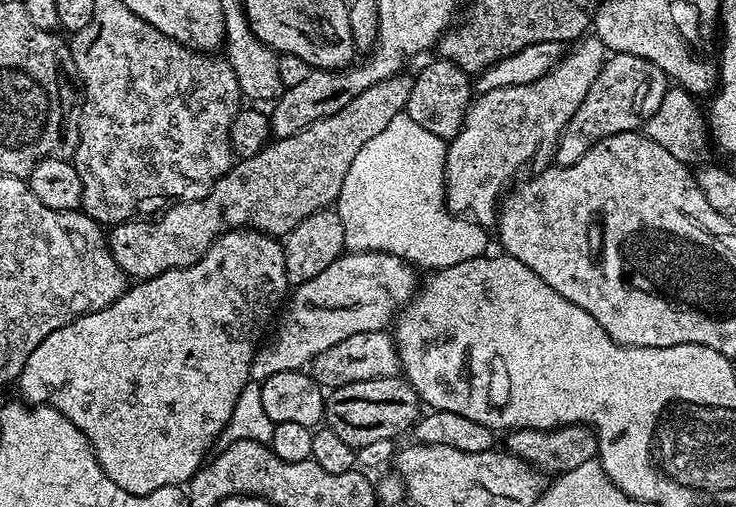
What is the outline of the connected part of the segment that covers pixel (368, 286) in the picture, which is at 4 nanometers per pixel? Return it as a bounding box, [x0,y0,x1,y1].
[251,253,418,382]

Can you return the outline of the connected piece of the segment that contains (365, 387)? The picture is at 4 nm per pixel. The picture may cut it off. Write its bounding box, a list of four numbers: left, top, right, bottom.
[325,375,422,449]

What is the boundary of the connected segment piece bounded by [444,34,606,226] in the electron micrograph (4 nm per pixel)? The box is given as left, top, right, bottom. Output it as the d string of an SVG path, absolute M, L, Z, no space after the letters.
M595 34L585 35L575 41L573 48L576 48L573 52L572 49L565 51L562 59L550 70L550 74L542 74L538 82L502 86L502 90L481 92L473 99L462 122L462 130L458 130L453 140L447 141L444 193L448 199L448 208L456 215L474 220L477 224L495 225L498 219L498 205L506 189L517 179L515 176L543 148L551 149L559 140L562 129L568 125L570 118L574 118L578 106L582 106L582 98L586 98L586 90L594 86L594 78L598 78L606 59L604 44Z

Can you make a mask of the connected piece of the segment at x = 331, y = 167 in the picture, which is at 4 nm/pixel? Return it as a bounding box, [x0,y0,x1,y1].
[107,74,412,282]

